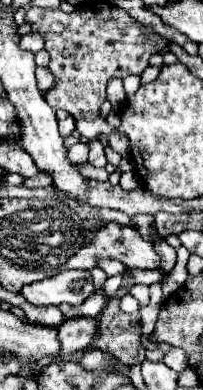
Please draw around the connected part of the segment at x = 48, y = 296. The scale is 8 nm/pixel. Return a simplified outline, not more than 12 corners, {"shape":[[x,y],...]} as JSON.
{"shape":[[67,270],[21,288],[35,306],[79,306],[91,272]]}

